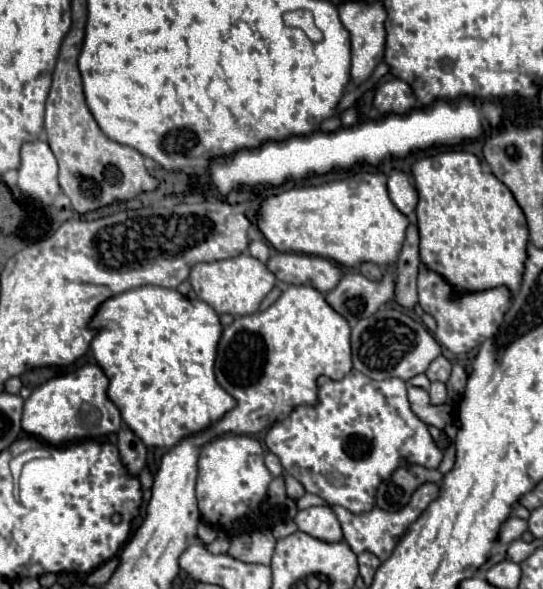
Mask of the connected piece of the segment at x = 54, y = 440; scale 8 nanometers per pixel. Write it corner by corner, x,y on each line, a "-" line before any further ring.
84,365
72,373
54,377
44,385
36,387
32,395
26,399
22,429
28,435
38,437
52,447
60,447
82,439
98,439
104,437
106,433
116,433
122,427
122,419
116,405
108,399
106,389
108,389
108,377
98,365

